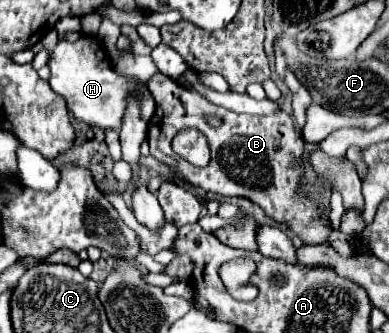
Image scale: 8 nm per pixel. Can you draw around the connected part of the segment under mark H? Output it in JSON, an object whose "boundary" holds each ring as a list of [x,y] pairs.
{"boundary":[[[50,30],[42,38],[42,44],[52,52],[52,60],[48,64],[52,74],[48,82],[52,90],[66,100],[68,110],[76,120],[102,130],[118,130],[118,126],[122,126],[122,114],[126,114],[127,96],[135,90],[143,94],[140,95],[142,120],[148,122],[154,115],[155,101],[148,92],[148,86],[140,84],[135,78],[114,74],[112,60],[98,36],[80,36],[76,42],[58,42],[56,30]]]}

